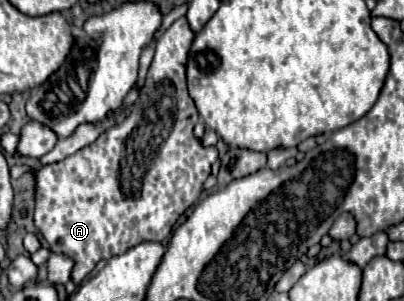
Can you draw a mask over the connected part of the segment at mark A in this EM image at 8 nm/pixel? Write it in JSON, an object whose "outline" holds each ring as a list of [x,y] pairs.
{"outline":[[[186,17],[174,21],[156,43],[156,53],[150,63],[146,83],[136,101],[138,109],[132,109],[120,125],[112,125],[94,143],[82,147],[64,161],[42,165],[34,171],[34,225],[54,253],[62,253],[74,261],[70,275],[74,285],[80,285],[102,259],[122,255],[142,241],[168,239],[174,223],[190,205],[198,201],[204,189],[210,167],[218,159],[218,149],[204,147],[192,133],[194,125],[198,123],[198,109],[186,89],[186,59],[192,39],[194,33],[190,31]]]}

